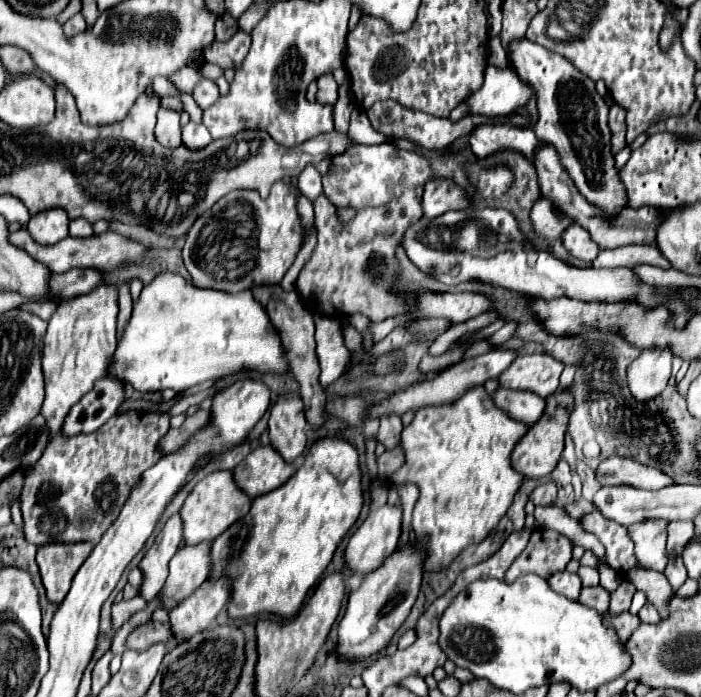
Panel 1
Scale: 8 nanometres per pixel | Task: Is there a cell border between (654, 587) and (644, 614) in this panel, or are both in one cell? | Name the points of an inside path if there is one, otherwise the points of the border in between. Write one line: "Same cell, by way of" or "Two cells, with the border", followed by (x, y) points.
Two cells, with the border (648, 602), (658, 606), (658, 610), (661, 612), (662, 615), (662, 620)

